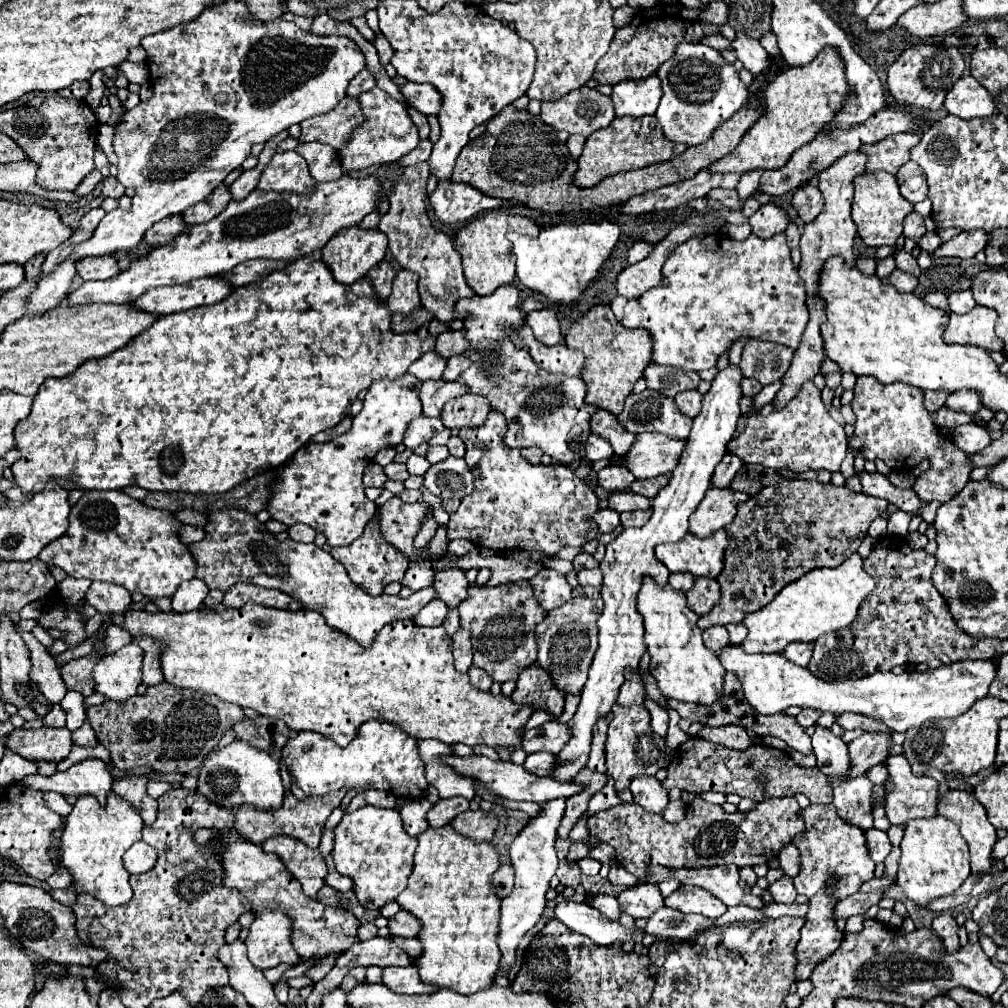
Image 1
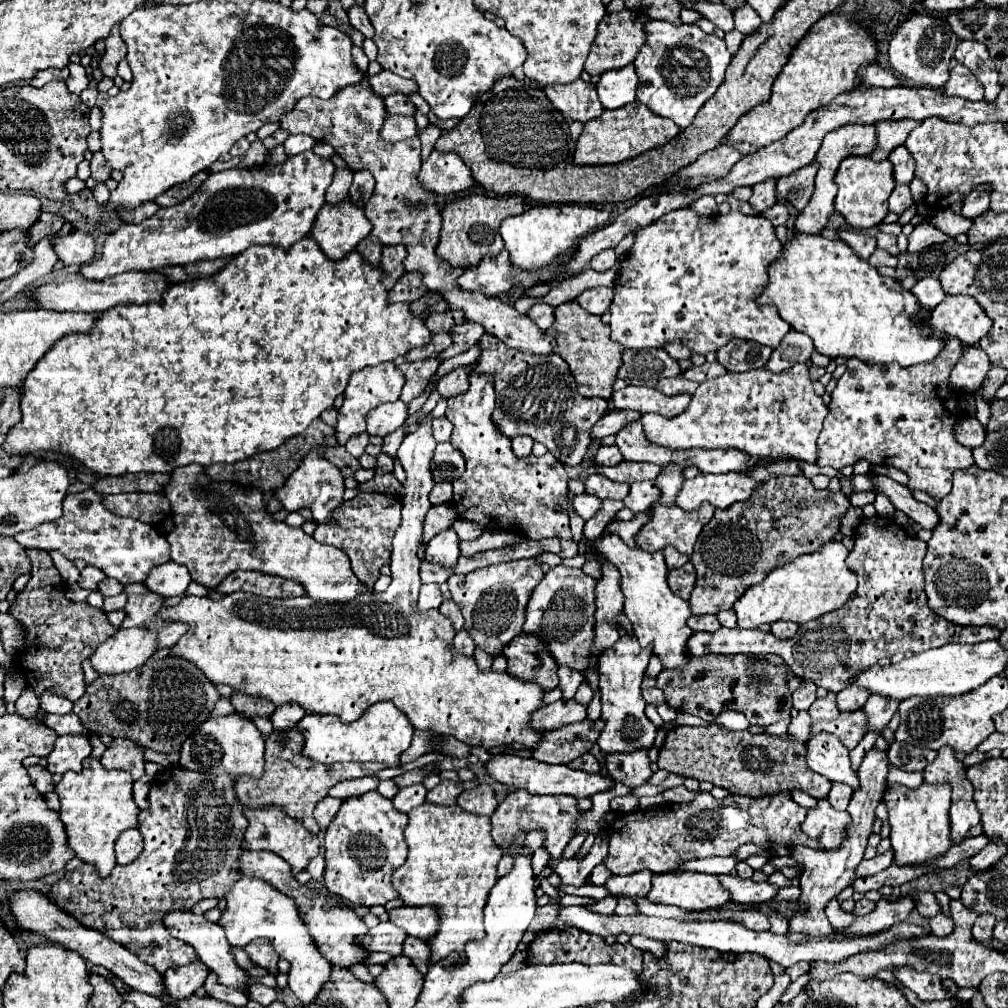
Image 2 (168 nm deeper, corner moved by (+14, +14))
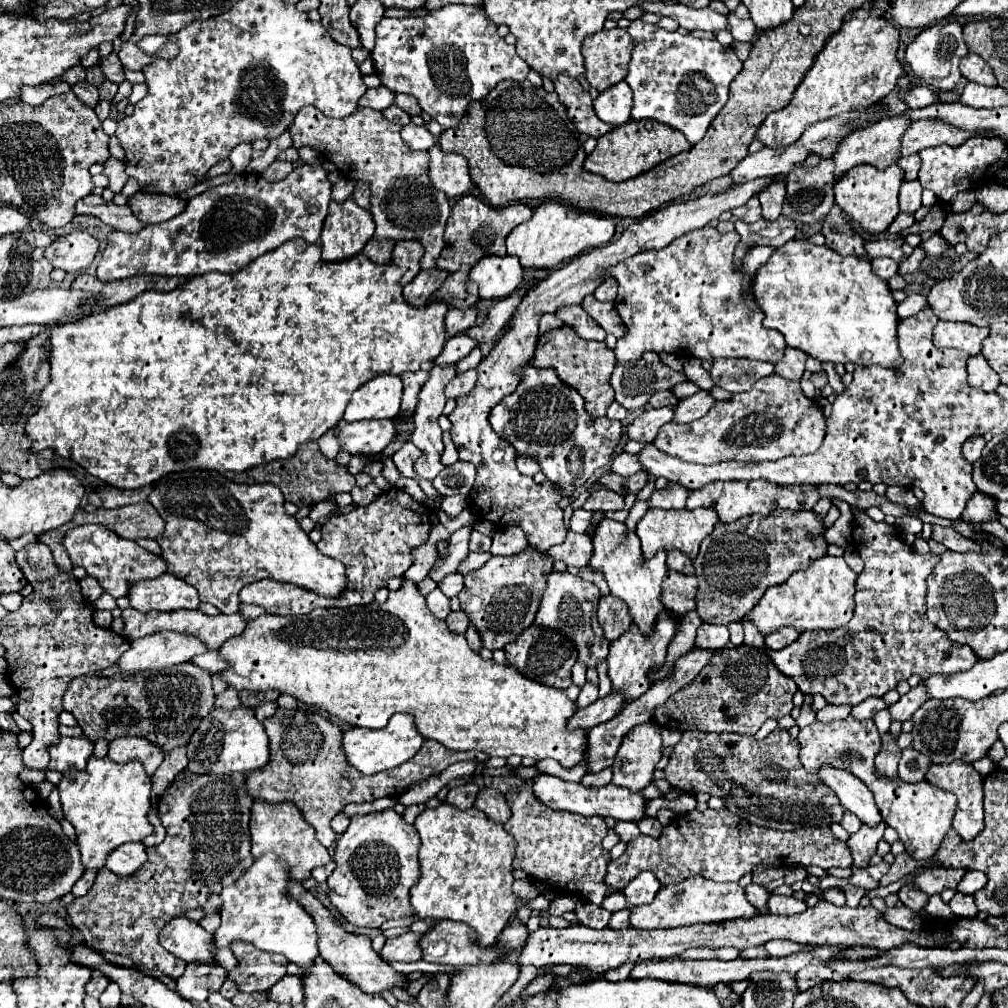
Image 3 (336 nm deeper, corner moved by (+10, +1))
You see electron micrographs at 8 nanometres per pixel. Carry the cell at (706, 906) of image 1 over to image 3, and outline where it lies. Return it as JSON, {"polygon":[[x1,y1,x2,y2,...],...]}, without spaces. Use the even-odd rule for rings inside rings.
{"polygon":[[689,877,677,885,665,885,659,889,649,905,635,907,631,911,631,927,635,929,661,929,693,923,721,923,727,919,755,915,755,907,745,899,745,889,737,883,715,883,703,877]]}

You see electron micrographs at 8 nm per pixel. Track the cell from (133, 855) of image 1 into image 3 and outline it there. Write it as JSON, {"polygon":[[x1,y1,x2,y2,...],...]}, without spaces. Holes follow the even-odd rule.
{"polygon":[[123,843,109,855,107,869,111,869,119,877,129,877,133,875,143,863,147,861,147,851,143,843]]}

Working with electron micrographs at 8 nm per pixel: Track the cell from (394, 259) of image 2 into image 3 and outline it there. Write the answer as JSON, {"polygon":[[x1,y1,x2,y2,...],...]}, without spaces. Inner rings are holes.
{"polygon":[[397,241,393,247,393,255,391,255,391,263,401,267,405,273,401,277,401,287,405,287,407,283,413,281,413,277,419,273,419,259,423,257,423,247,417,241]]}

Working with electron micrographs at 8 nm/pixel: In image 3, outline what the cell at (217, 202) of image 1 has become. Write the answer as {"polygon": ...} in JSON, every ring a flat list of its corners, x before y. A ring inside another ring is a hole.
{"polygon":[[141,195,141,203,131,207,145,223,161,223,177,217,187,205,187,199,169,199,169,195]]}

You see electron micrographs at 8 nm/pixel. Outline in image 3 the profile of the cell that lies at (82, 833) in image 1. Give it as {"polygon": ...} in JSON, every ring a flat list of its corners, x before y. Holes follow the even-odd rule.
{"polygon":[[91,755,85,771,71,771,69,775,63,775,57,787,59,787,63,815,75,827,75,833,77,833,75,843,81,851,81,861,85,869,105,867,105,861,113,849,129,841,143,841,147,835,153,833,153,825,147,821,147,813,151,807,151,779,145,775,141,763,137,761,119,765,119,763,113,763,109,757,97,759]]}

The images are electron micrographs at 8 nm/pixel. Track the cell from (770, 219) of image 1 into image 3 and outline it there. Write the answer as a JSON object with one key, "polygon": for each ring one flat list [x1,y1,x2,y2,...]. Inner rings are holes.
{"polygon":[[773,183,765,191,761,191,757,197,761,201,763,219,775,221,781,215,781,205,785,199,785,183]]}

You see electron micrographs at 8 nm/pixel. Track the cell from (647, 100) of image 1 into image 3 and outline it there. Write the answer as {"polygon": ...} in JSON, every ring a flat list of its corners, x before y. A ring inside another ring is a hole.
{"polygon":[[621,81,607,91,599,93,599,97,593,101,595,113,601,117,601,121,617,127,623,125,631,119,631,109,633,109,633,91,631,87]]}

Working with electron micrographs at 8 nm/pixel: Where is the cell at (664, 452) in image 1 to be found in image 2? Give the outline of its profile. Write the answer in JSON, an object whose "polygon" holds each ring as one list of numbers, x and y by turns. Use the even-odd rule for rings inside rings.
{"polygon":[[797,364,779,374,761,370,749,370,743,374,723,374,721,378,713,378,709,382,699,384,697,394,693,396,689,408,673,418,665,418,661,414,645,414,641,418,645,436,667,448,739,448,751,456,791,456,805,462,815,462,817,458,817,436,821,432,823,420,827,416,827,406,821,396,815,394,809,368,805,364]]}

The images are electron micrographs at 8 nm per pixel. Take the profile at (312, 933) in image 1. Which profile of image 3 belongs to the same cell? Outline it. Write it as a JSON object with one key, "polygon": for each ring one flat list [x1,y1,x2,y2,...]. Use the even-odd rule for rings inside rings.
{"polygon":[[289,881,287,885,289,895,293,899,297,899,297,903,313,917,315,925,317,925,317,935,319,935,319,953,321,959,325,963,329,963,341,977,349,979,351,983,355,983,357,987,361,987,365,993,381,993,383,989,391,989,391,987,403,987,405,977,399,975,389,963,385,963,371,947,371,939,367,935,355,935,355,933,347,933,331,915,331,911,327,907,321,905,319,899,315,899,309,891,303,889,301,883,297,881]]}

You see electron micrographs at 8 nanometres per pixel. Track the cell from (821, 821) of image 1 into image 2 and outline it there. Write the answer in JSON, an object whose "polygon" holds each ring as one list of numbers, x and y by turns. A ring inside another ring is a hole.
{"polygon":[[819,800,817,808,809,810,803,822,803,832,817,838,825,850,837,848,845,840,845,826,849,824,849,814,833,810,827,800]]}

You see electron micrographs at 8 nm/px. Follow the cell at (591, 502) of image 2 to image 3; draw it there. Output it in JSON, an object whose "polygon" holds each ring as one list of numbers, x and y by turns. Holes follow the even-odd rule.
{"polygon":[[575,509,573,511,573,517,571,517,571,531,575,533,585,533,587,527,591,525,591,519,593,519,593,513,585,511,585,509]]}

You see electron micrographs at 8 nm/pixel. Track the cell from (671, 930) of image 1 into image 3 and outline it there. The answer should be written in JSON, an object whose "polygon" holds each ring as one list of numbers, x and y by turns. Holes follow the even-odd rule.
{"polygon":[[621,909,621,911,613,913,609,919,609,927,611,929,625,929,629,925,629,915,631,915,629,909]]}

